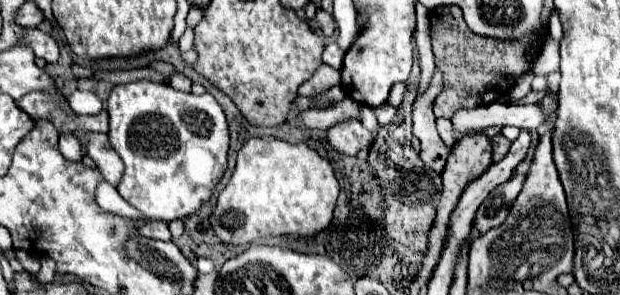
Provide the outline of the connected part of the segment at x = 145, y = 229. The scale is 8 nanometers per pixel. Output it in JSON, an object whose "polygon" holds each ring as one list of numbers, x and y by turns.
{"polygon":[[146,222,142,228,138,228,138,232,154,240,170,240,170,230,164,222]]}

